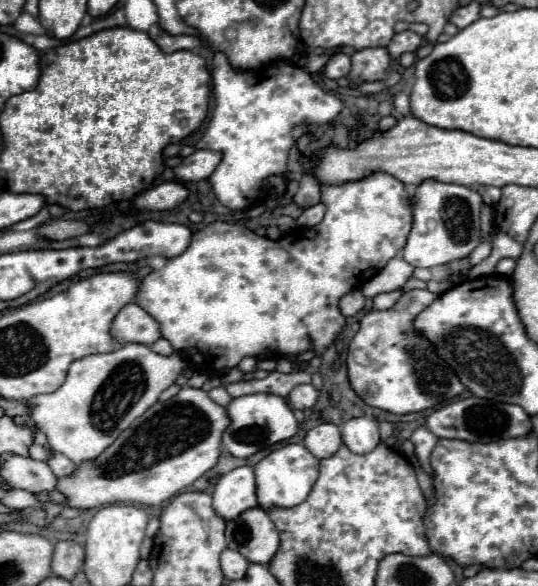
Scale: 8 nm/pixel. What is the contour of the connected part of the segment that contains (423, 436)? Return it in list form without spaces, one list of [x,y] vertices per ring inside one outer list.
[[[421,426],[421,428],[417,428],[417,430],[411,434],[409,440],[415,444],[415,456],[417,456],[417,460],[421,462],[423,470],[425,470],[427,474],[431,474],[429,454],[431,454],[435,442],[437,442],[437,436],[431,436],[431,432],[427,432],[427,428]]]

